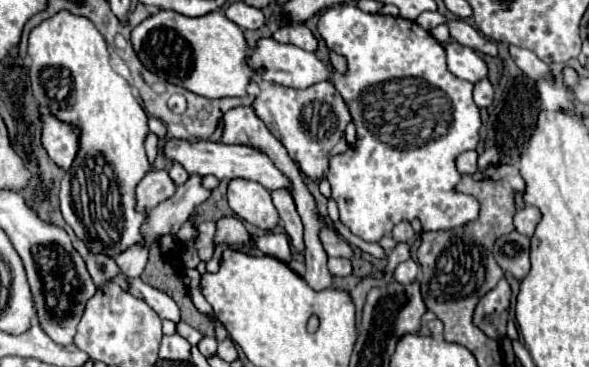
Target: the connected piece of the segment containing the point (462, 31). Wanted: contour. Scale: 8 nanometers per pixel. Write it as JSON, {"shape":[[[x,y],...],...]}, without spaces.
{"shape":[[[451,20],[449,30],[451,30],[453,40],[457,40],[459,44],[475,48],[475,50],[479,50],[483,54],[489,54],[489,56],[497,56],[497,44],[493,40],[485,38],[479,30],[475,30],[465,20]]]}

